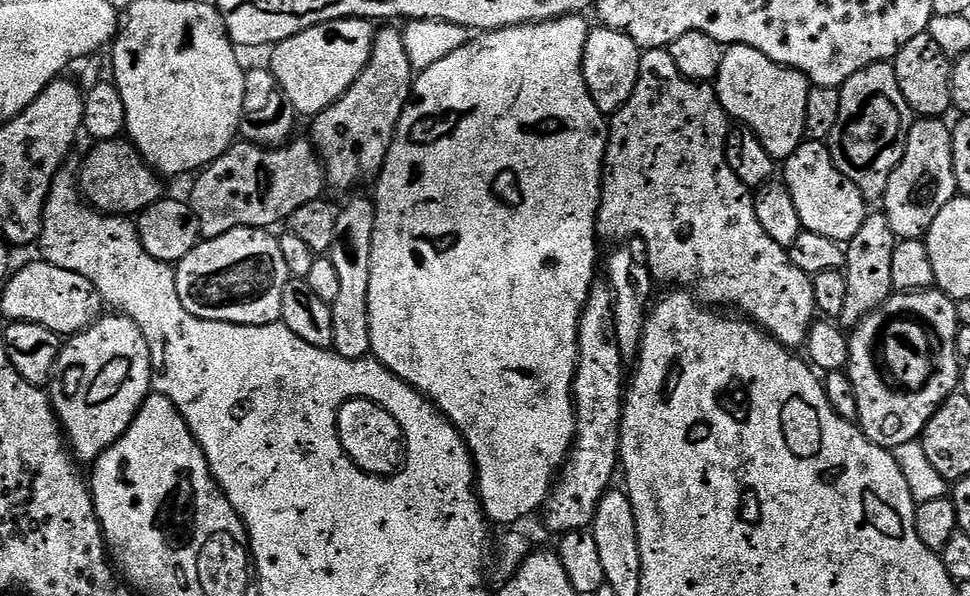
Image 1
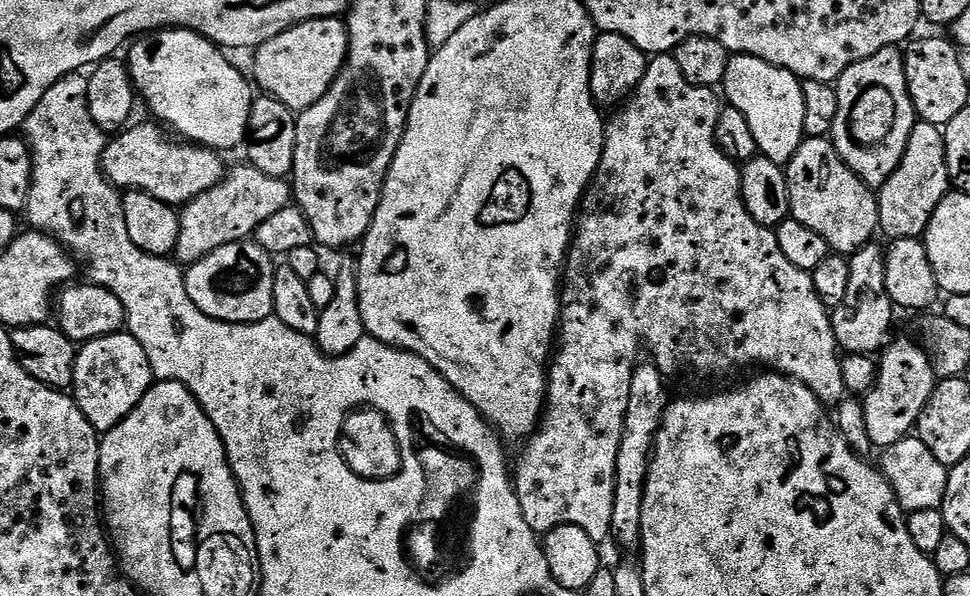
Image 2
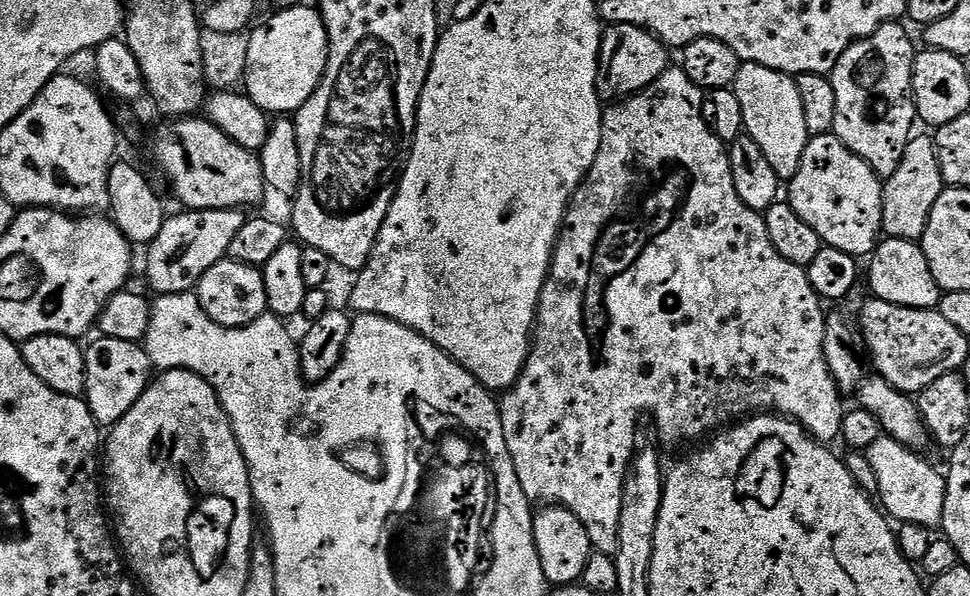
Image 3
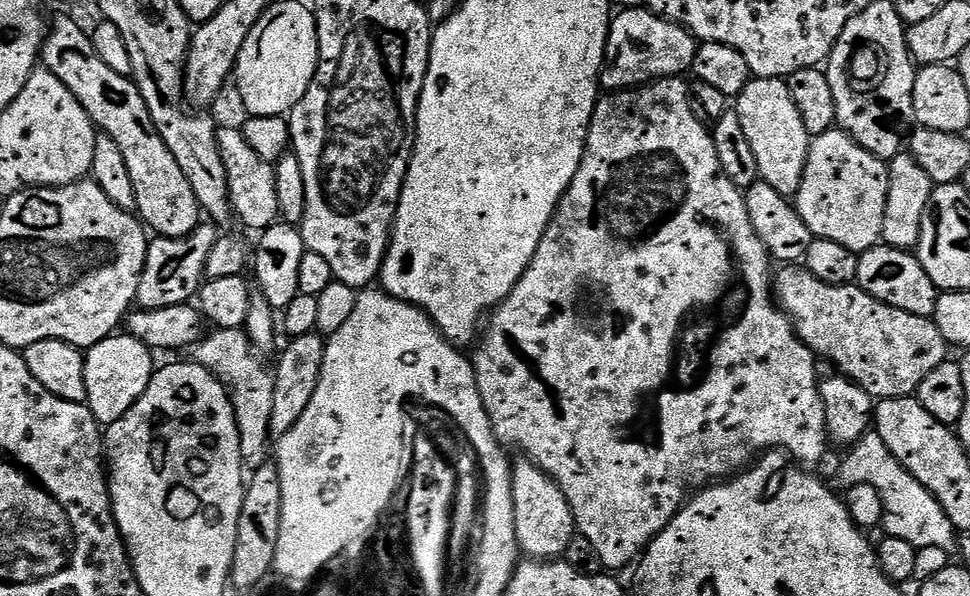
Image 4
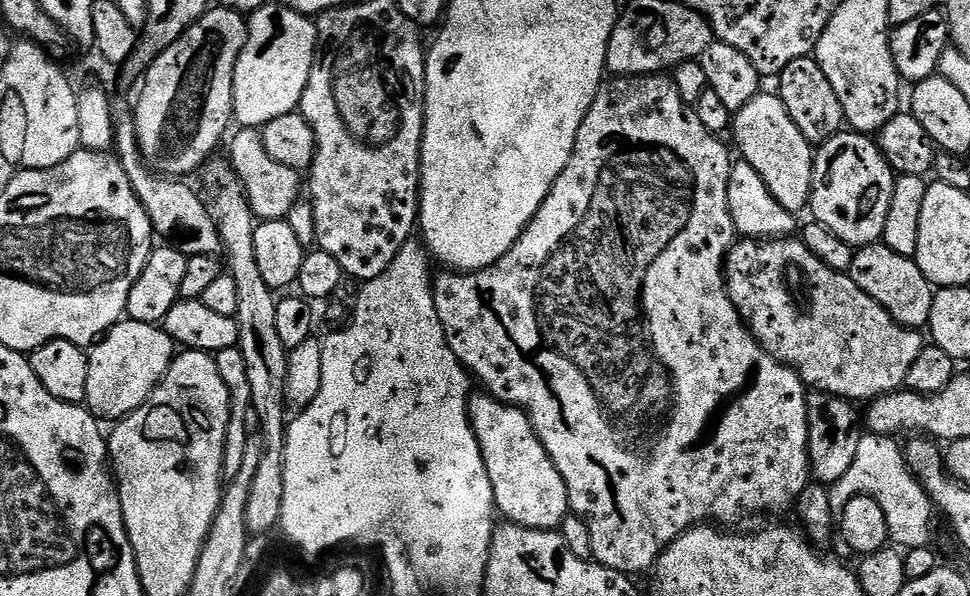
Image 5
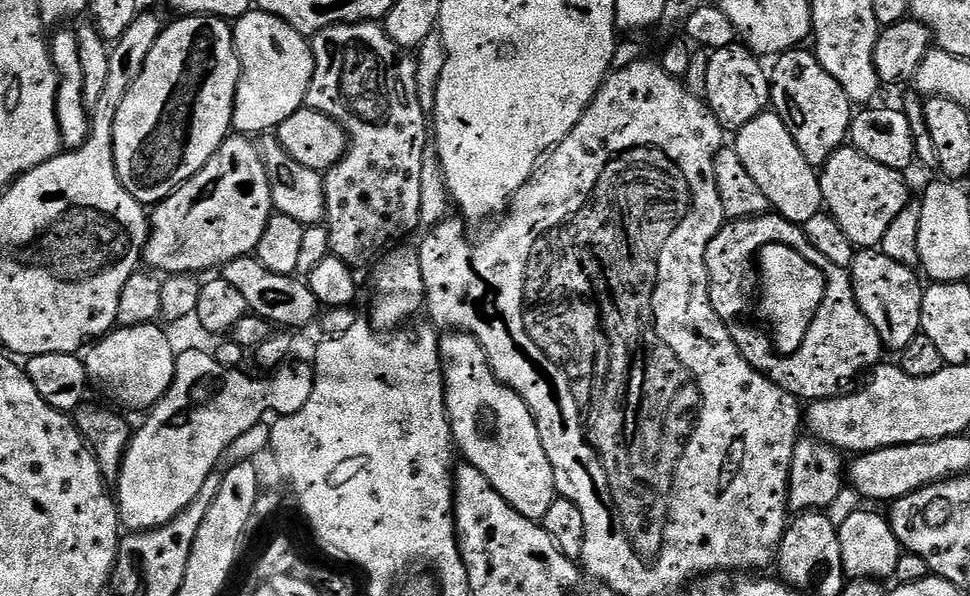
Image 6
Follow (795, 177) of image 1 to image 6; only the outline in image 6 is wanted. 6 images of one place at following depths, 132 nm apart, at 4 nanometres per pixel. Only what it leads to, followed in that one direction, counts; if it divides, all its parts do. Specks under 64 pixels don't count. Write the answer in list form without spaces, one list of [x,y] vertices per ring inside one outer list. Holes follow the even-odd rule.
[[[851,146],[837,150],[824,163],[819,178],[824,208],[829,216],[836,219],[838,226],[842,226],[846,238],[850,238],[850,242],[860,250],[872,250],[880,245],[886,230],[890,230],[890,222],[894,222],[894,218],[898,218],[898,214],[910,202],[908,184],[904,181],[906,179],[905,173],[890,170],[890,166],[881,166],[879,162],[873,162],[871,158],[866,158],[866,154],[862,154],[857,148]]]

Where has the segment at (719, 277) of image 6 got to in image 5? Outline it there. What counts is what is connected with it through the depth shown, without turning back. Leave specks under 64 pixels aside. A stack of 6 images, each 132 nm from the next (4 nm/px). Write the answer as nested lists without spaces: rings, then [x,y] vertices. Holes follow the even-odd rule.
[[[751,238],[741,239],[733,244],[728,251],[728,256],[724,260],[724,284],[728,287],[728,297],[730,302],[734,304],[738,314],[748,326],[749,332],[762,346],[762,350],[766,350],[779,364],[784,364],[787,368],[792,368],[800,376],[800,380],[809,389],[817,392],[825,392],[826,394],[834,394],[841,396],[849,402],[857,402],[856,400],[864,400],[863,402],[871,402],[880,396],[888,396],[891,392],[899,392],[904,388],[906,382],[906,373],[910,370],[910,366],[914,364],[918,354],[926,347],[926,340],[920,337],[919,331],[904,328],[890,313],[883,308],[878,302],[874,302],[874,298],[870,298],[870,294],[866,294],[866,290],[862,290],[851,278],[848,272],[839,272],[838,270],[830,270],[830,266],[826,266],[826,262],[822,262],[818,258],[814,258],[814,254],[810,254],[810,250],[805,246],[803,239],[800,238],[777,238],[775,240],[753,240]],[[791,268],[797,268],[804,275],[804,280],[808,283],[808,296],[812,301],[805,306],[804,312],[800,312],[800,308],[796,305],[796,300],[792,297],[792,292],[788,289],[788,271]]]

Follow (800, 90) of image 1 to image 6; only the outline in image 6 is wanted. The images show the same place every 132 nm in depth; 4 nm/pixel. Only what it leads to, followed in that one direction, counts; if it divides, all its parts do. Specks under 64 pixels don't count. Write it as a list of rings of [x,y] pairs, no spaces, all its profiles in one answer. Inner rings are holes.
[[[765,110],[739,128],[735,136],[734,147],[738,158],[742,158],[742,166],[746,166],[750,178],[754,178],[762,194],[766,194],[768,207],[775,215],[803,226],[814,218],[814,214],[821,212],[824,199],[817,169],[812,168],[806,158],[802,158],[798,142],[790,138],[790,130],[786,130],[779,114]]]

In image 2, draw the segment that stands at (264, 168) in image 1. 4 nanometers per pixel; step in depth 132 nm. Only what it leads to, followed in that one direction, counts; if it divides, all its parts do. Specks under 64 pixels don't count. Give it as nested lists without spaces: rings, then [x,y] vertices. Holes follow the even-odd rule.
[[[241,162],[237,168],[229,167],[225,171],[224,180],[218,182],[218,186],[206,190],[206,194],[198,194],[198,198],[179,209],[180,229],[175,259],[181,265],[191,266],[222,246],[247,241],[258,226],[266,222],[266,218],[289,207],[292,199],[293,194],[287,179],[270,178],[247,162]]]

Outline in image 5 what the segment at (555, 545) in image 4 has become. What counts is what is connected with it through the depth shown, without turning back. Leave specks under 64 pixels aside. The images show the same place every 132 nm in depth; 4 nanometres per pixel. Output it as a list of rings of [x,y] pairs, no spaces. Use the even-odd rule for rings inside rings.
[[[473,395],[469,399],[468,417],[472,423],[474,434],[478,438],[484,465],[489,472],[494,492],[495,511],[507,523],[517,524],[523,528],[537,528],[543,532],[559,529],[560,523],[570,512],[566,482],[562,478],[562,474],[558,474],[550,454],[546,454],[542,442],[536,437],[536,431],[533,430],[532,423],[528,420],[528,413],[523,408],[503,404],[501,400],[495,400],[493,396],[479,395]]]

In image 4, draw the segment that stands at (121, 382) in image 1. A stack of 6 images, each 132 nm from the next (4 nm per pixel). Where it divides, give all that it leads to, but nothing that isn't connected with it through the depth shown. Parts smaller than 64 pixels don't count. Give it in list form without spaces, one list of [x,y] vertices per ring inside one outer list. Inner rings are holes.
[[[113,334],[87,349],[84,357],[86,366],[86,401],[94,418],[107,426],[120,420],[138,402],[138,398],[152,381],[154,363],[152,364],[153,349],[147,348],[141,340],[135,340],[127,334]]]

